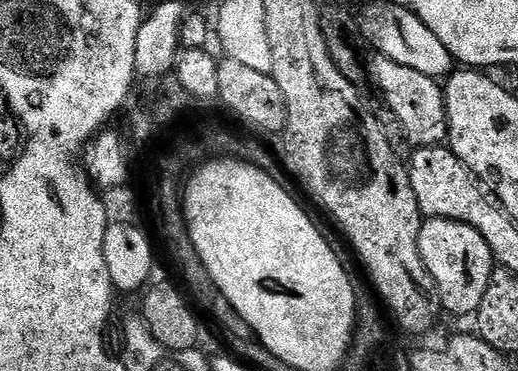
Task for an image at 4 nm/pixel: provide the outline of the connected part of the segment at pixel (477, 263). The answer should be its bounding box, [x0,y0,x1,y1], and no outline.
[416,216,496,314]

